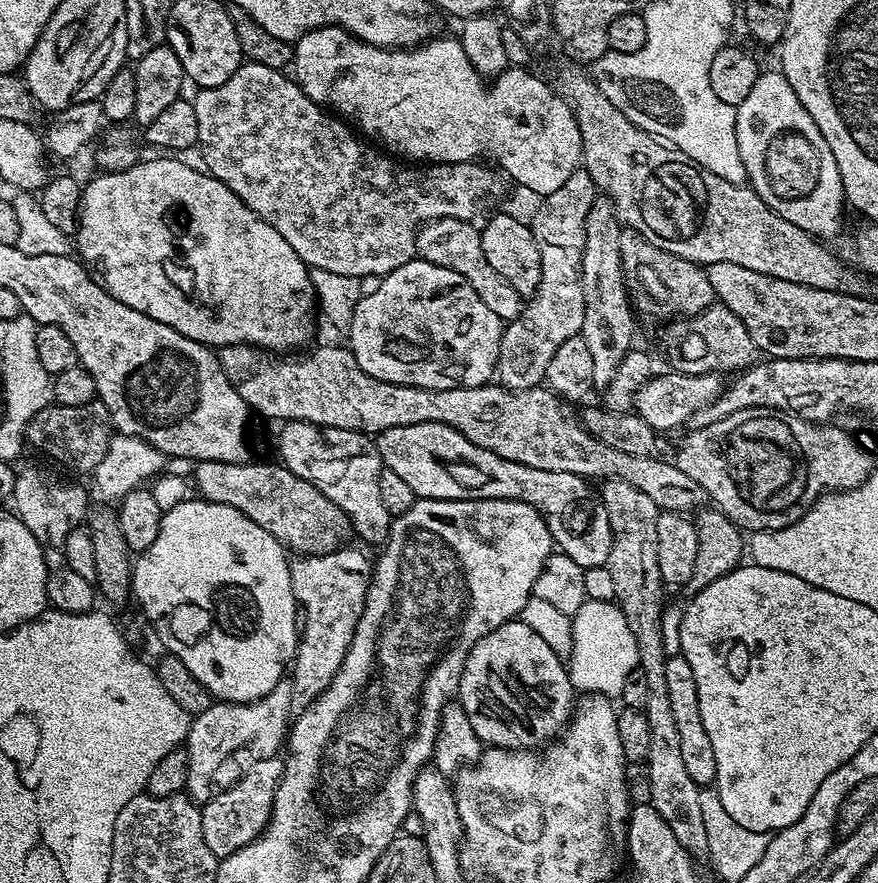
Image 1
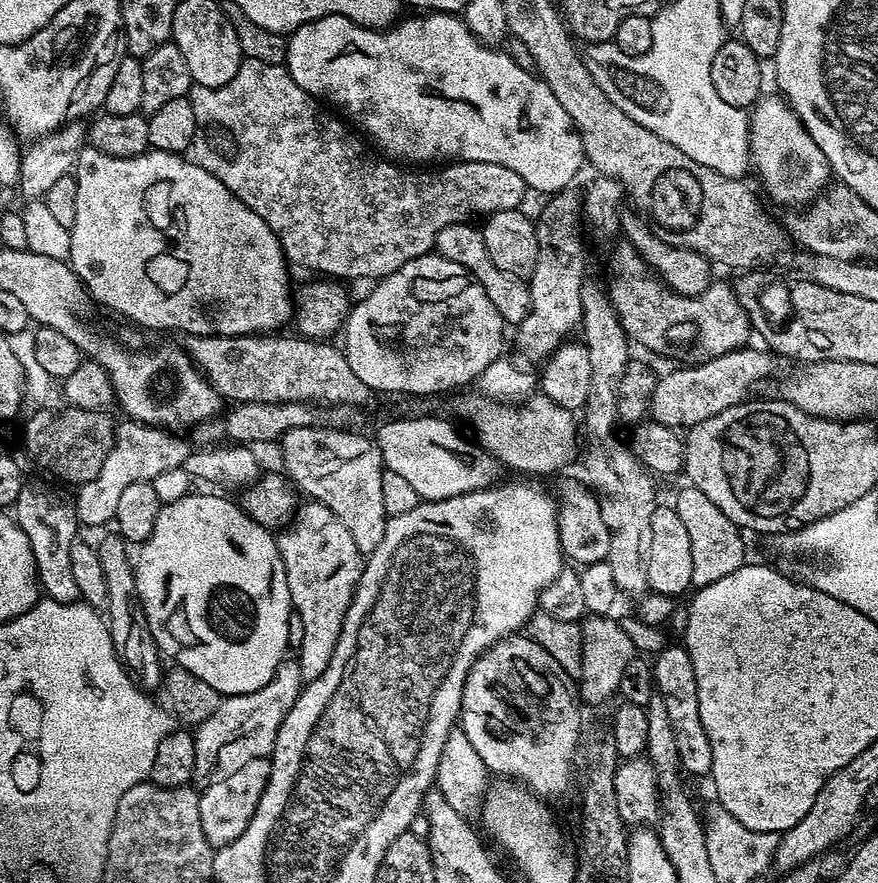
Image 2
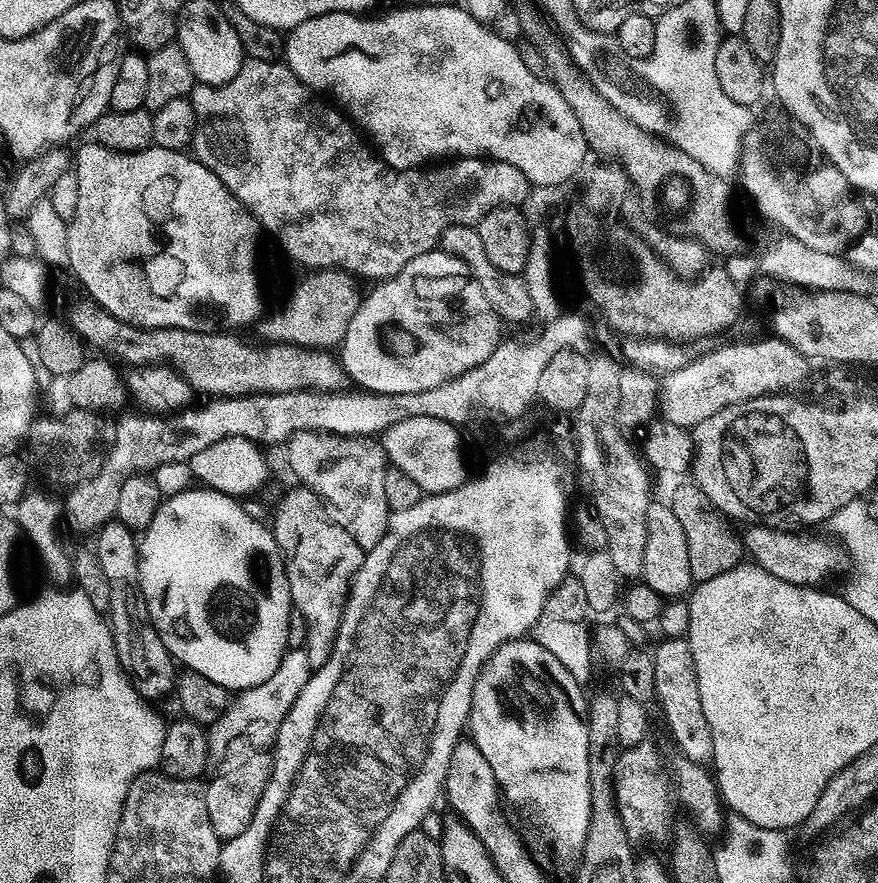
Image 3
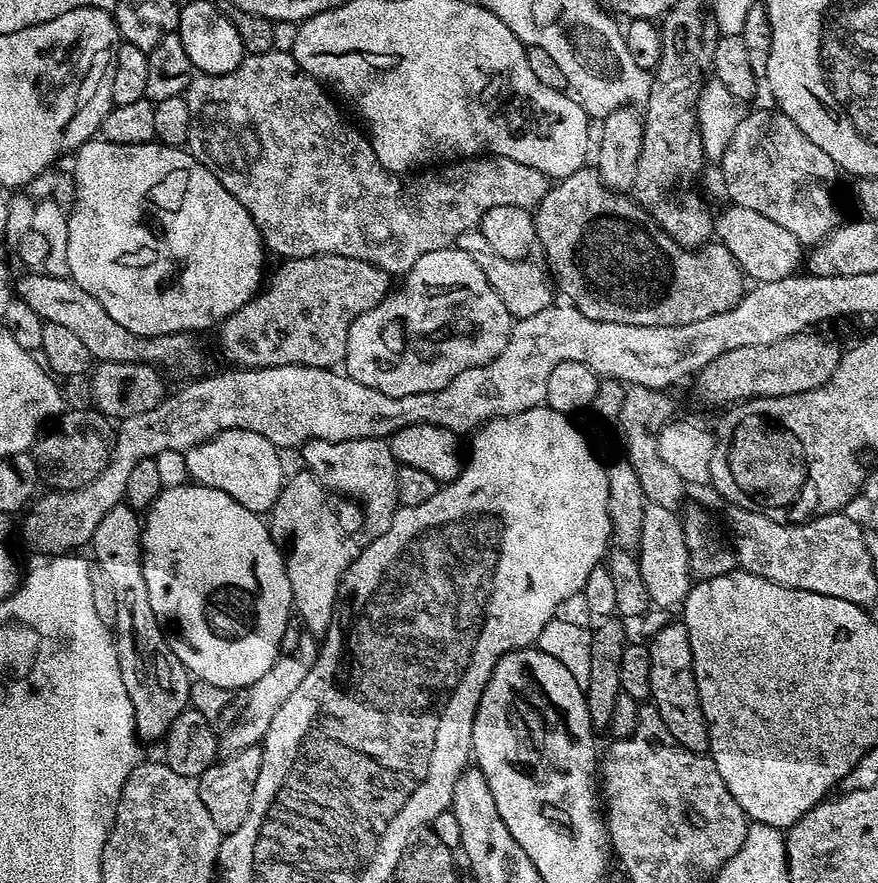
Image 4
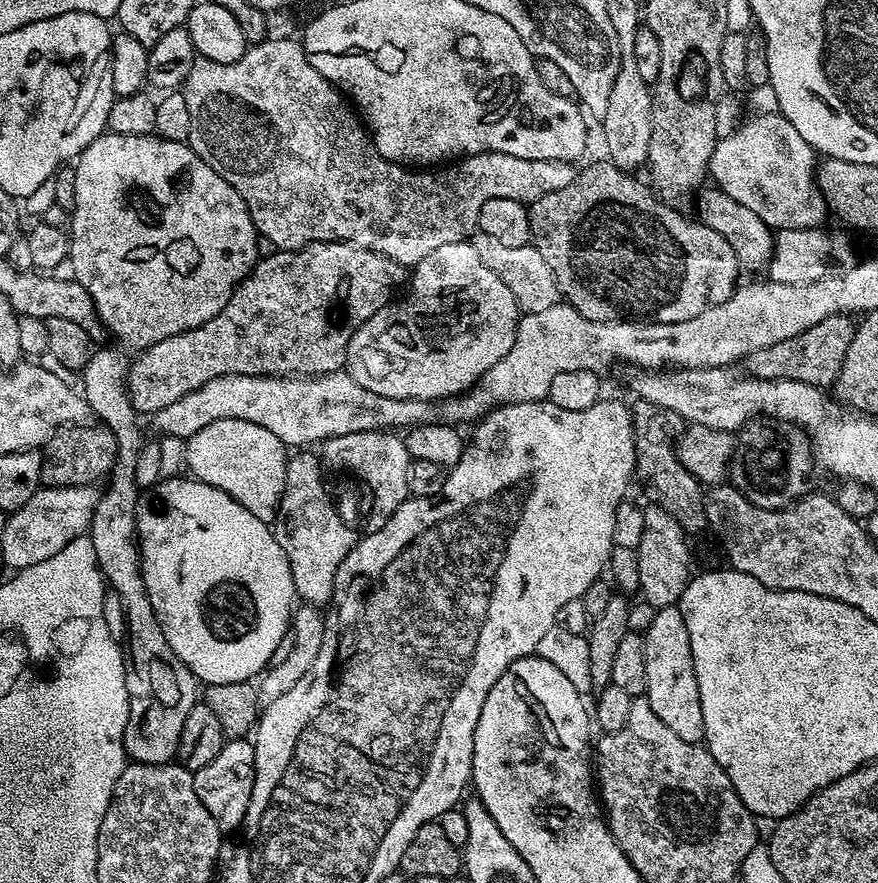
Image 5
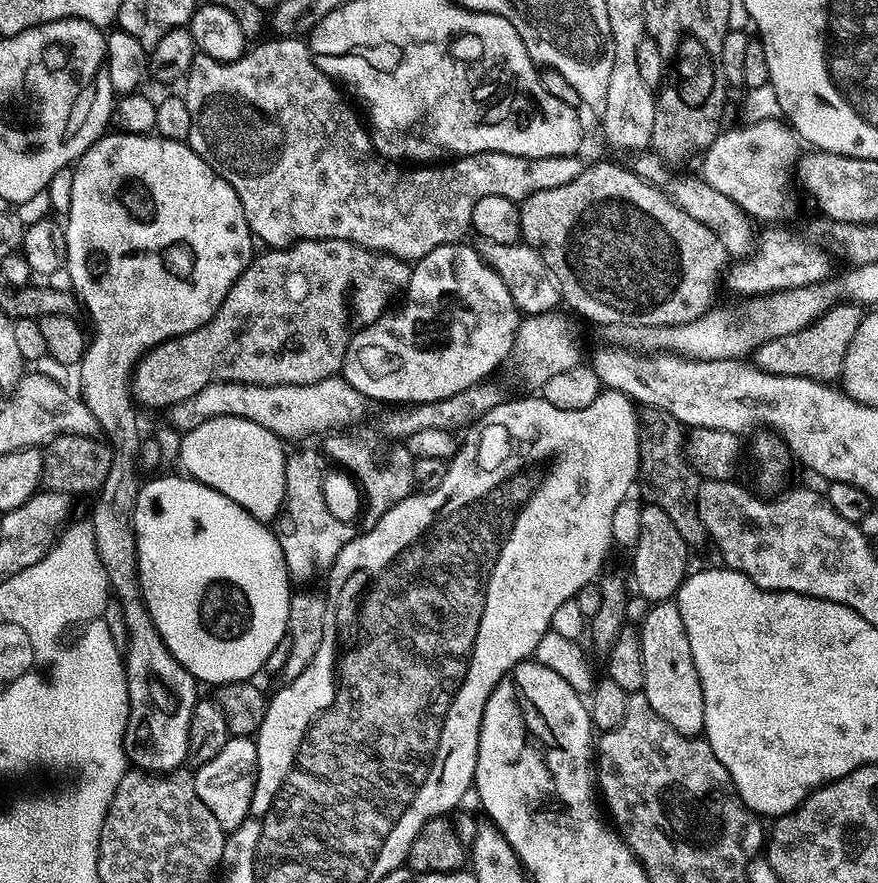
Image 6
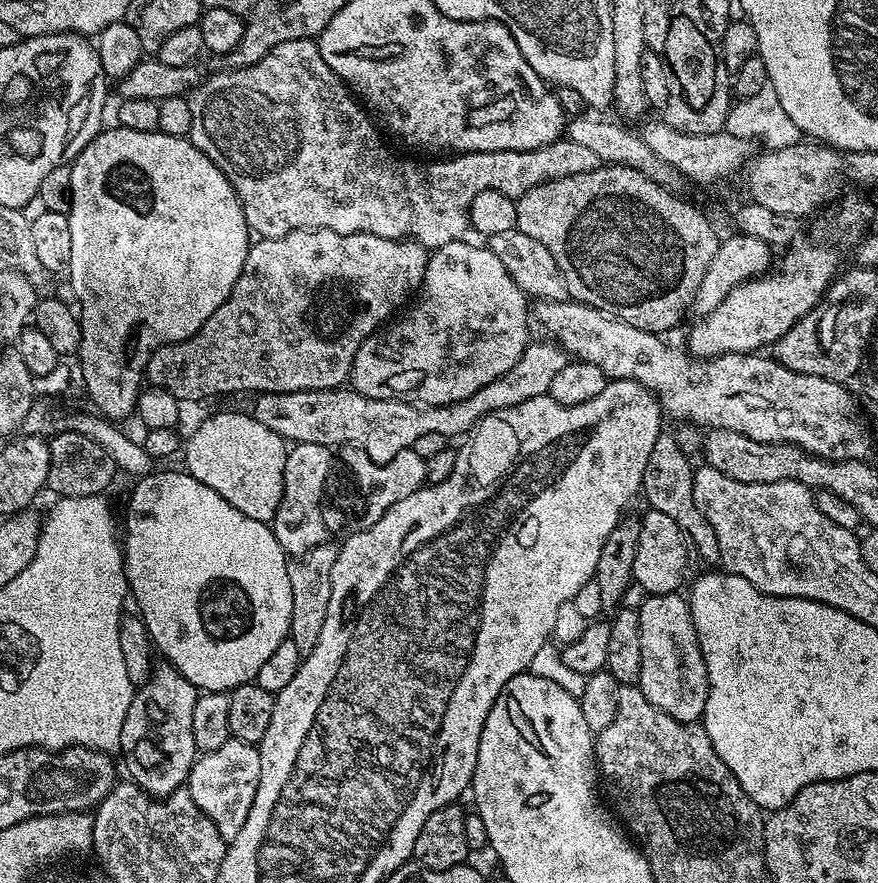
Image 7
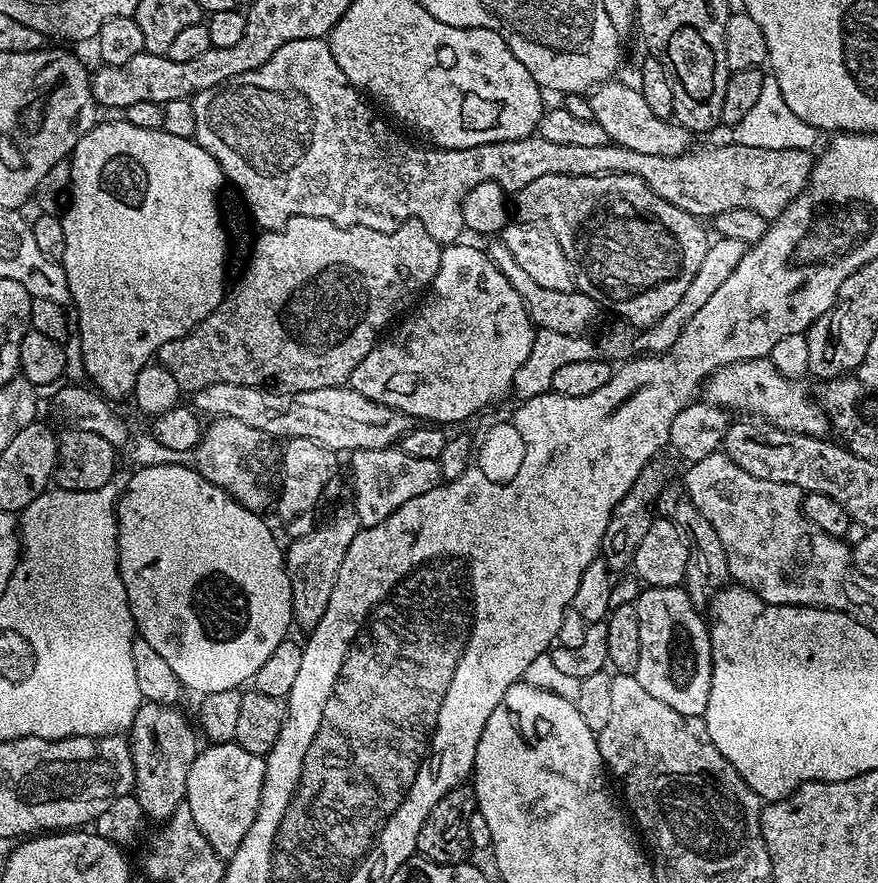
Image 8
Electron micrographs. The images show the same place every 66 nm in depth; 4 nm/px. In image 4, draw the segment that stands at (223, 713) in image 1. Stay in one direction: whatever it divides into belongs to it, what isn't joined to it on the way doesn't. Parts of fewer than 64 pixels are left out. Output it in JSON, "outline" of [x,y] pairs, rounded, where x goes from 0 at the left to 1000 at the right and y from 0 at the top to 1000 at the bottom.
{"outline":[[[346,718],[334,737],[314,744],[312,754],[308,754],[308,759],[303,759],[303,763],[298,763],[298,768],[294,768],[294,772],[281,780],[278,802],[272,813],[249,830],[248,852],[252,857],[259,858],[281,847],[293,846],[300,839],[303,827],[308,827],[308,818],[312,818],[312,809],[317,809],[321,795],[326,795],[326,790],[330,790],[335,781],[339,781],[344,768],[353,763],[362,740],[364,729],[361,721]]]}

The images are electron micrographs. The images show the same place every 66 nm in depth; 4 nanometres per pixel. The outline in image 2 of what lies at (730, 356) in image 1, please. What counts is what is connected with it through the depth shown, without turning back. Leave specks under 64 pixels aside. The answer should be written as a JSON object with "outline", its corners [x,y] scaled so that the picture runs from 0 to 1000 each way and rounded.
{"outline":[[[707,274],[697,285],[692,294],[692,322],[690,330],[699,351],[704,356],[704,365],[708,365],[708,374],[716,386],[730,390],[743,399],[754,402],[771,403],[771,409],[780,413],[809,410],[813,405],[822,405],[822,401],[831,401],[836,396],[849,393],[853,388],[854,368],[850,351],[845,351],[845,342],[841,342],[837,325],[833,320],[808,322],[805,328],[794,335],[778,335],[776,331],[767,331],[744,305],[739,304],[733,291],[721,276]]]}

